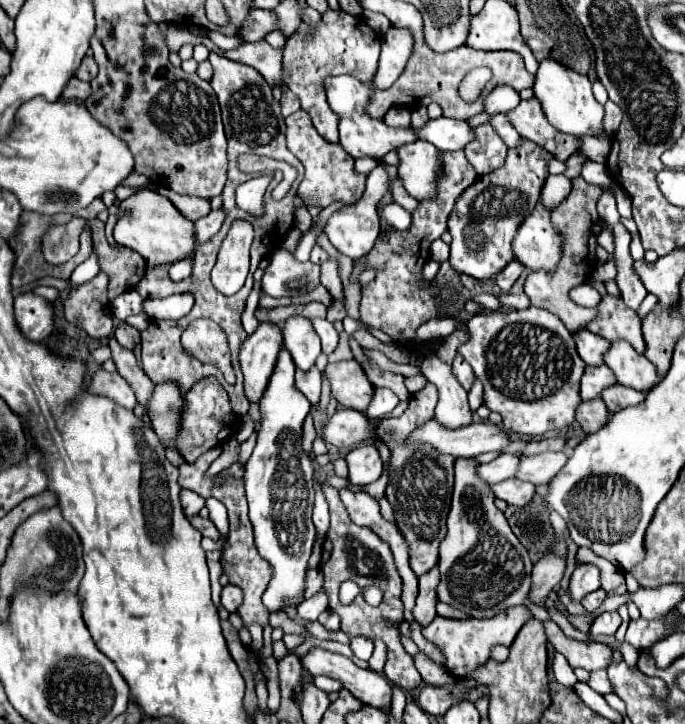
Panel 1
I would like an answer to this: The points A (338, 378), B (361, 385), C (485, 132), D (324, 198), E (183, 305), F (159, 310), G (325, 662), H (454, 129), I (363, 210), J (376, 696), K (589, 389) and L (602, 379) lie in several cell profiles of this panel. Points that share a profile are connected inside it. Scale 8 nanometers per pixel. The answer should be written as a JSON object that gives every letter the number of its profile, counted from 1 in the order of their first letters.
{"A":1,"B":1,"C":2,"D":3,"E":4,"F":4,"G":5,"H":6,"I":7,"J":5,"K":8,"L":8}

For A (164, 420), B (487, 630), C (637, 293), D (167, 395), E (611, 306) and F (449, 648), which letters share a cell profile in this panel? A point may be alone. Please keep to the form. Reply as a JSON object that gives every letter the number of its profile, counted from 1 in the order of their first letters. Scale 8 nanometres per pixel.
{"A":1,"B":2,"C":3,"D":1,"E":4,"F":2}

